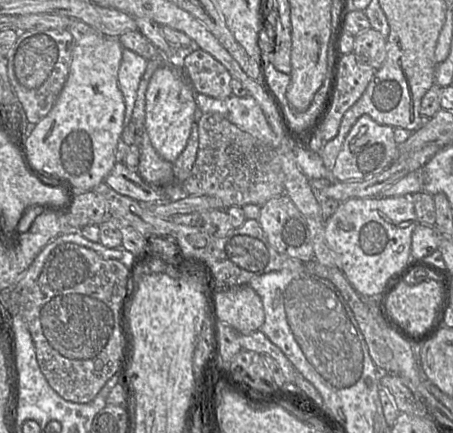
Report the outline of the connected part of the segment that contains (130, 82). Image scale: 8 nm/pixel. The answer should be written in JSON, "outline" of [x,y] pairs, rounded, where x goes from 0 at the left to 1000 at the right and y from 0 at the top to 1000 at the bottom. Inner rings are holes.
{"outline":[[[272,115],[260,164],[260,196],[276,236],[276,291],[283,291],[287,284],[300,233],[302,206],[325,150],[325,136],[287,115]]]}

